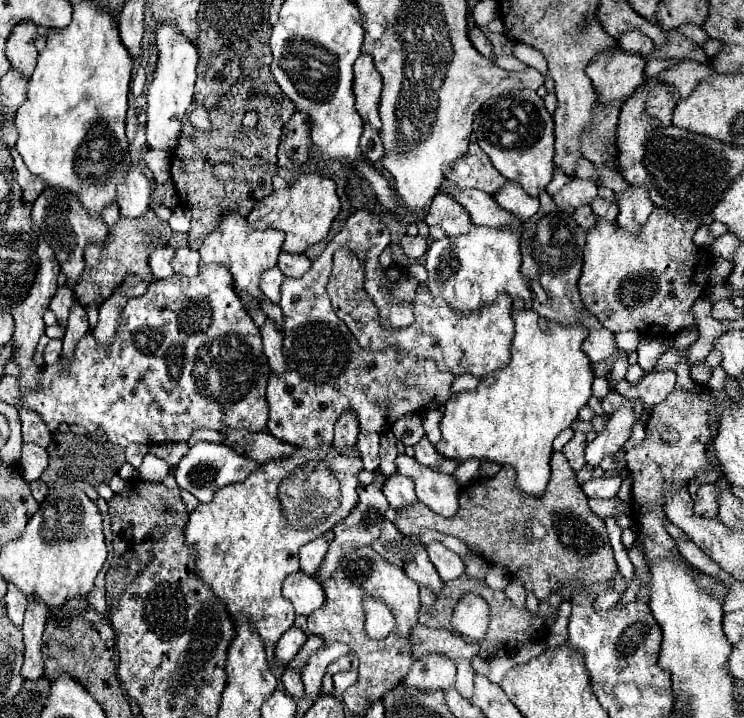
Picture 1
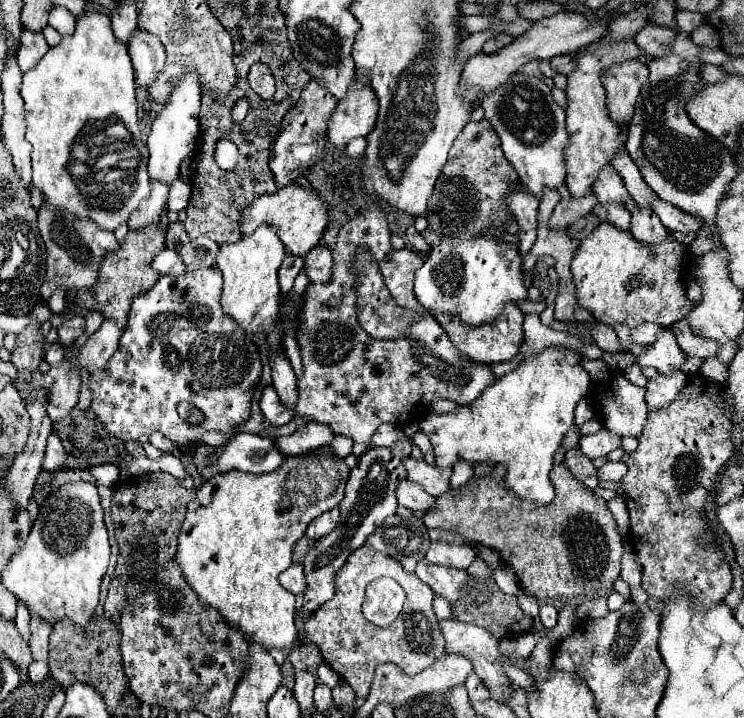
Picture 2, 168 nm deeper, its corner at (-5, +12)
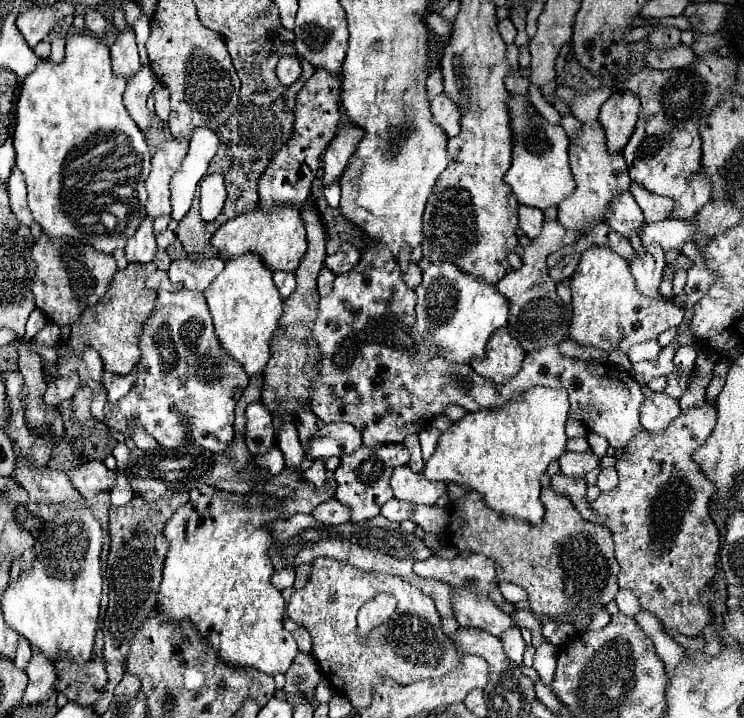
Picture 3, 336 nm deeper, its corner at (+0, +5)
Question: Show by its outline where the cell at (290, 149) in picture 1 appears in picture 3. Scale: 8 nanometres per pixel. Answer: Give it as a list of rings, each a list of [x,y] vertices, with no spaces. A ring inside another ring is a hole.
[[[316,71],[300,89],[294,107],[296,121],[292,129],[292,139],[274,155],[274,159],[270,161],[270,165],[266,167],[264,175],[258,181],[258,195],[262,209],[270,209],[282,203],[302,207],[304,201],[308,199],[310,185],[320,167],[320,155],[324,153],[328,141],[332,141],[332,137],[336,135],[340,123],[340,109],[336,101],[338,87],[340,81],[334,75],[328,75],[326,71]]]

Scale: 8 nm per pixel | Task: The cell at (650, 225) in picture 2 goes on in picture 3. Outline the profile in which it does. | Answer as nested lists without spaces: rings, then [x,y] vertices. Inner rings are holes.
[[[644,247],[644,251],[636,253],[636,259],[632,259],[630,271],[636,279],[638,289],[644,295],[648,297],[660,295],[658,285],[662,281],[664,271],[664,251],[660,251],[660,247]]]

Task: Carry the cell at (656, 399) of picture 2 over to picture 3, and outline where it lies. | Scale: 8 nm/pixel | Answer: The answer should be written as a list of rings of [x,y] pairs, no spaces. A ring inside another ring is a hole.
[[[652,393],[644,399],[640,407],[640,423],[646,431],[658,433],[662,431],[676,415],[680,413],[678,401],[668,399],[666,393]]]

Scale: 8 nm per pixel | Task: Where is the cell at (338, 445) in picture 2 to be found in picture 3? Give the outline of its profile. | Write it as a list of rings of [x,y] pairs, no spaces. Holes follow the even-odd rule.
[[[318,459],[318,461],[314,461],[314,465],[304,473],[304,477],[306,477],[306,481],[308,483],[312,483],[314,487],[322,487],[324,485],[324,479],[326,479],[326,465],[324,465],[324,461],[322,459]]]

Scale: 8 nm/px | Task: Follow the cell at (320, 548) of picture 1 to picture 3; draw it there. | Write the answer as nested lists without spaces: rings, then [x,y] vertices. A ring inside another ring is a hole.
[[[336,499],[332,501],[326,501],[322,505],[318,505],[314,511],[312,511],[312,517],[318,521],[318,523],[324,523],[324,525],[342,525],[350,519],[350,509],[342,503],[336,503]]]

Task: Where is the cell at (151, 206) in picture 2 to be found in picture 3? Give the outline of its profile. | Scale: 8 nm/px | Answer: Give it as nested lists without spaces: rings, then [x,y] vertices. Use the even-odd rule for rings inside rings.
[[[144,219],[140,223],[140,227],[136,229],[134,237],[128,239],[124,251],[126,251],[126,259],[128,263],[148,263],[154,259],[156,253],[156,241],[154,241],[154,219]]]

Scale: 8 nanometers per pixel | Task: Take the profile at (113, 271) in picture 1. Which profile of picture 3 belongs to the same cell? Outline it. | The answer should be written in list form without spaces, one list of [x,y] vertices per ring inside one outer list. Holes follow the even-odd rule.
[[[128,263],[126,269],[118,269],[116,275],[112,277],[112,283],[106,291],[106,295],[100,299],[100,303],[96,303],[96,307],[84,311],[84,315],[80,317],[80,323],[72,325],[72,333],[70,333],[70,347],[76,349],[84,349],[84,347],[92,347],[100,353],[104,369],[112,371],[116,375],[128,375],[138,357],[138,339],[140,339],[140,331],[142,331],[142,323],[150,317],[152,309],[154,309],[154,301],[156,301],[156,291],[148,289],[146,277],[156,269],[156,263]]]

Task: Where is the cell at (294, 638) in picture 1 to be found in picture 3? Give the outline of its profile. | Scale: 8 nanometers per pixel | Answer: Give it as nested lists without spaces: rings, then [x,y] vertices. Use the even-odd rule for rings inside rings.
[[[378,445],[378,447],[360,447],[350,455],[344,455],[340,459],[340,467],[334,471],[336,479],[336,499],[350,507],[350,523],[364,523],[376,515],[380,515],[380,509],[386,501],[390,501],[392,489],[390,489],[390,477],[394,467],[408,463],[410,453],[402,445]]]

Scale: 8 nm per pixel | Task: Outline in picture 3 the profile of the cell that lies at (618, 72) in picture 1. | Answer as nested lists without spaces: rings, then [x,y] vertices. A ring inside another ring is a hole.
[[[632,91],[616,93],[608,97],[608,101],[604,101],[598,119],[606,131],[608,151],[622,151],[622,147],[628,143],[634,131],[638,111],[640,101]]]

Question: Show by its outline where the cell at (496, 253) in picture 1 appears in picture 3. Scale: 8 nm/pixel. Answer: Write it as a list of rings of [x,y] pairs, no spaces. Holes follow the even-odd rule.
[[[430,263],[420,287],[416,287],[416,295],[416,327],[420,335],[428,347],[440,349],[454,363],[470,363],[474,357],[482,357],[490,335],[508,321],[508,301],[496,291],[496,285],[462,273],[454,263]]]

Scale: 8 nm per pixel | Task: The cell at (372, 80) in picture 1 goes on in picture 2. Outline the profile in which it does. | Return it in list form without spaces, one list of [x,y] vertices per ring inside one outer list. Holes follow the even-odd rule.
[[[353,78],[349,96],[339,100],[335,114],[331,116],[327,138],[337,148],[349,144],[353,138],[367,136],[375,128],[377,120],[377,96],[363,82]]]

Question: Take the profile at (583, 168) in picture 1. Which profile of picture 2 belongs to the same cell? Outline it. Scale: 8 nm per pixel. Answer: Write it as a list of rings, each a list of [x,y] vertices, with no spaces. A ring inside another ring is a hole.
[[[611,166],[605,168],[605,172],[601,172],[597,182],[593,184],[593,192],[595,192],[597,202],[601,202],[601,204],[617,202],[617,204],[625,206],[629,200],[629,192],[627,192],[621,176]]]

